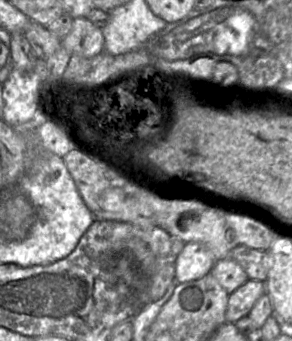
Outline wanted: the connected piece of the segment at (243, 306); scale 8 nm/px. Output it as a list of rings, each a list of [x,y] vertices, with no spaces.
[[[249,279],[229,294],[225,313],[226,323],[235,323],[242,317],[247,316],[255,302],[265,293],[265,282]]]

